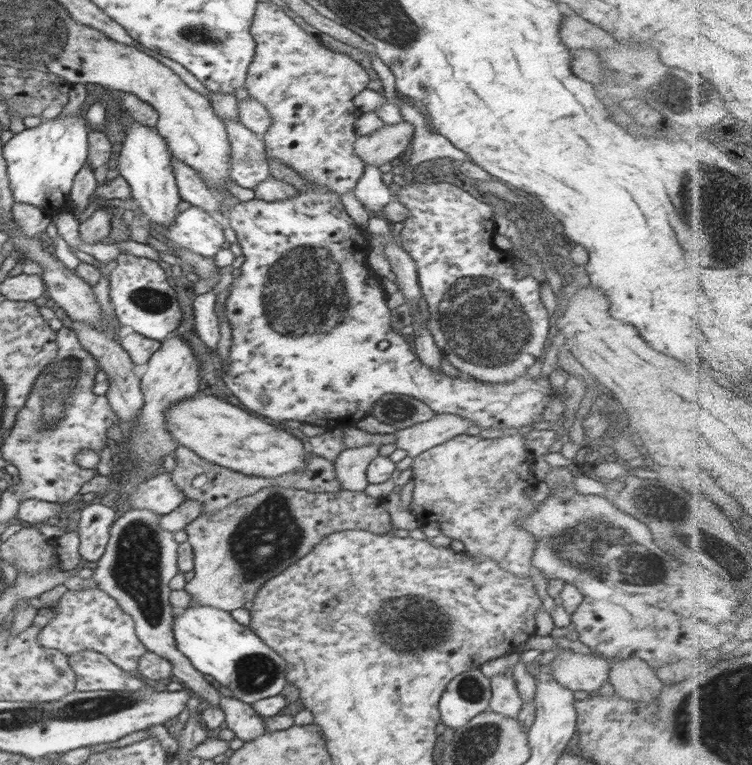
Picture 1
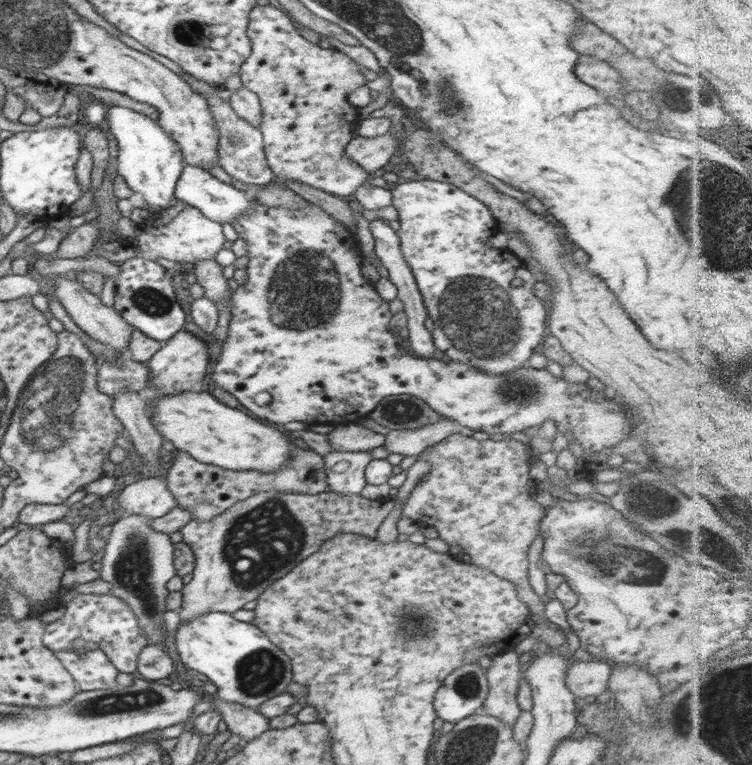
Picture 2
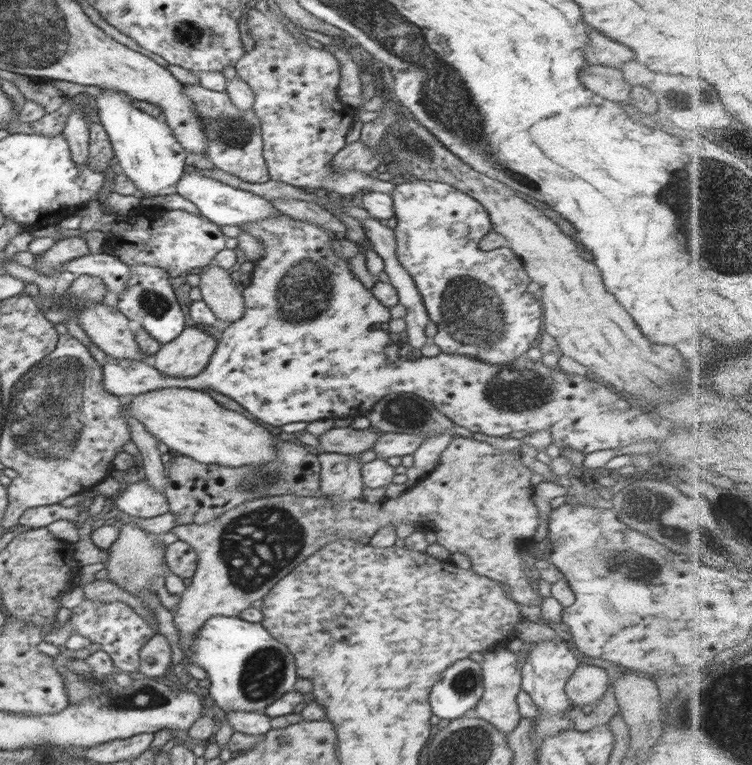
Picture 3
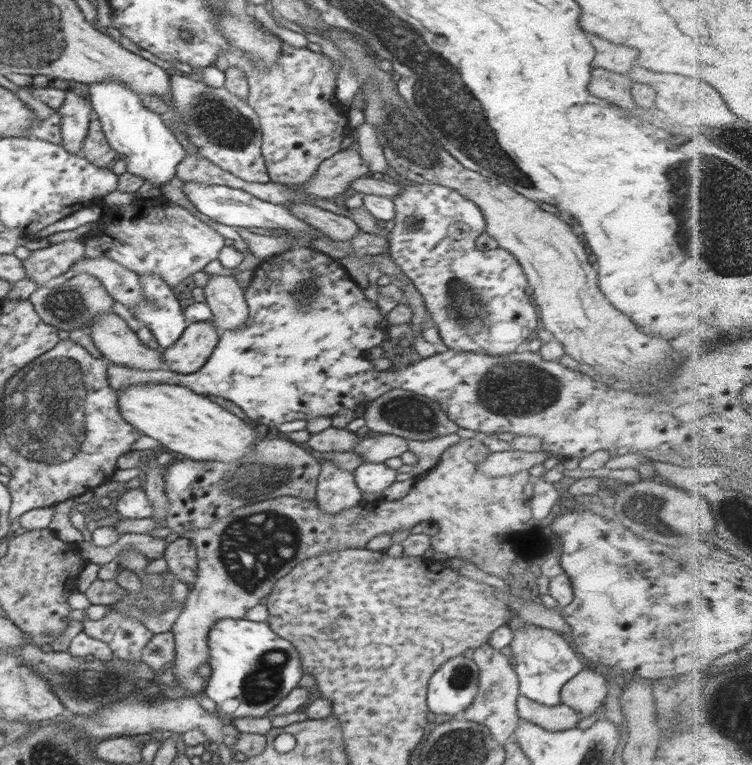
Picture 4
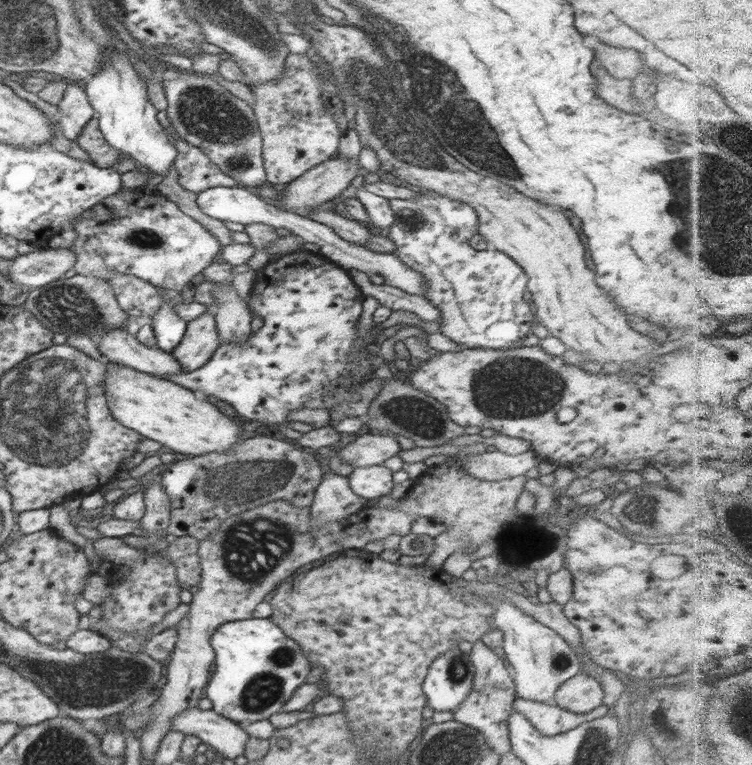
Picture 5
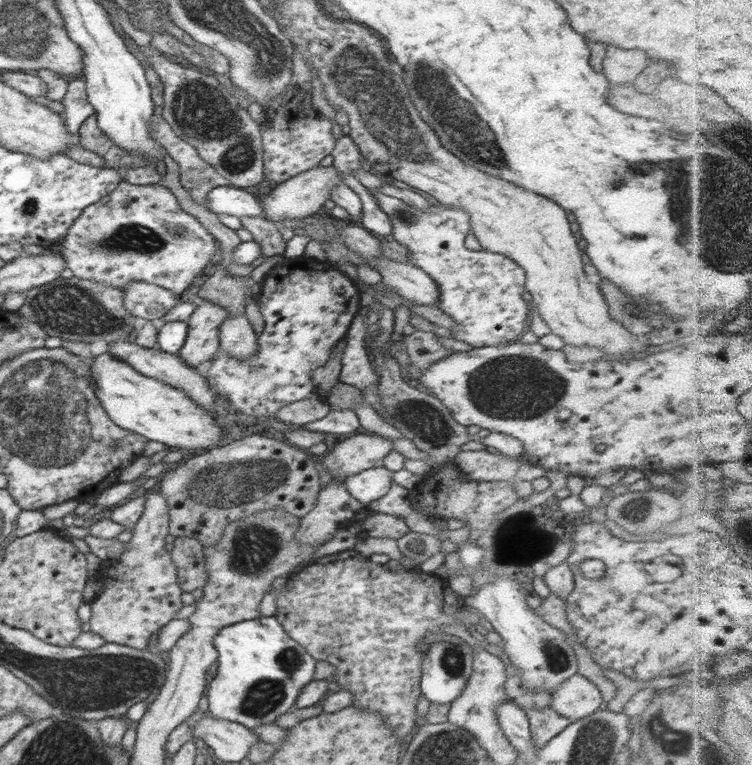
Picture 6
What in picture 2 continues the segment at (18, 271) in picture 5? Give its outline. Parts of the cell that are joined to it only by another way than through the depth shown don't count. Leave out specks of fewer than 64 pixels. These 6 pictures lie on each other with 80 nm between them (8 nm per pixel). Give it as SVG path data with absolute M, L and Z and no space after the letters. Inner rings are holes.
M90 220L89 223L84 223L78 227L72 228L72 231L67 237L62 238L59 249L52 254L54 258L59 256L64 259L86 257L92 254L93 245L100 234L105 235L103 230L96 227L97 220Z

